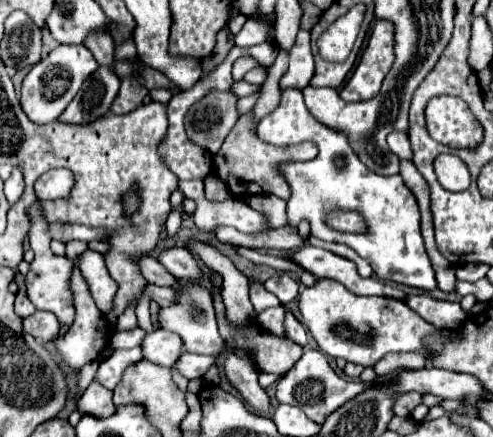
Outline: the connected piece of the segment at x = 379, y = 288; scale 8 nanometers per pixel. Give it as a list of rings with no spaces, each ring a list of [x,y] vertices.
[[[305,243],[299,251],[291,253],[289,259],[319,279],[333,279],[343,283],[349,291],[357,295],[385,295],[393,299],[405,299],[405,293],[397,289],[397,285],[377,279],[363,279],[359,277],[353,261],[347,261],[331,251],[311,247],[309,243]]]

